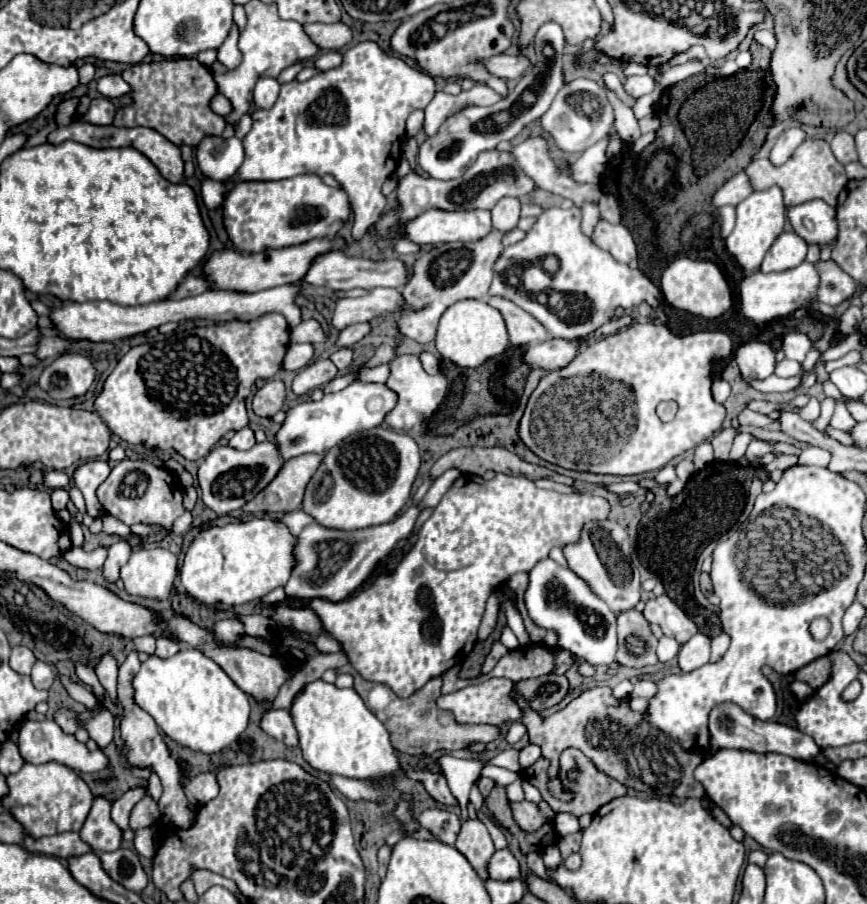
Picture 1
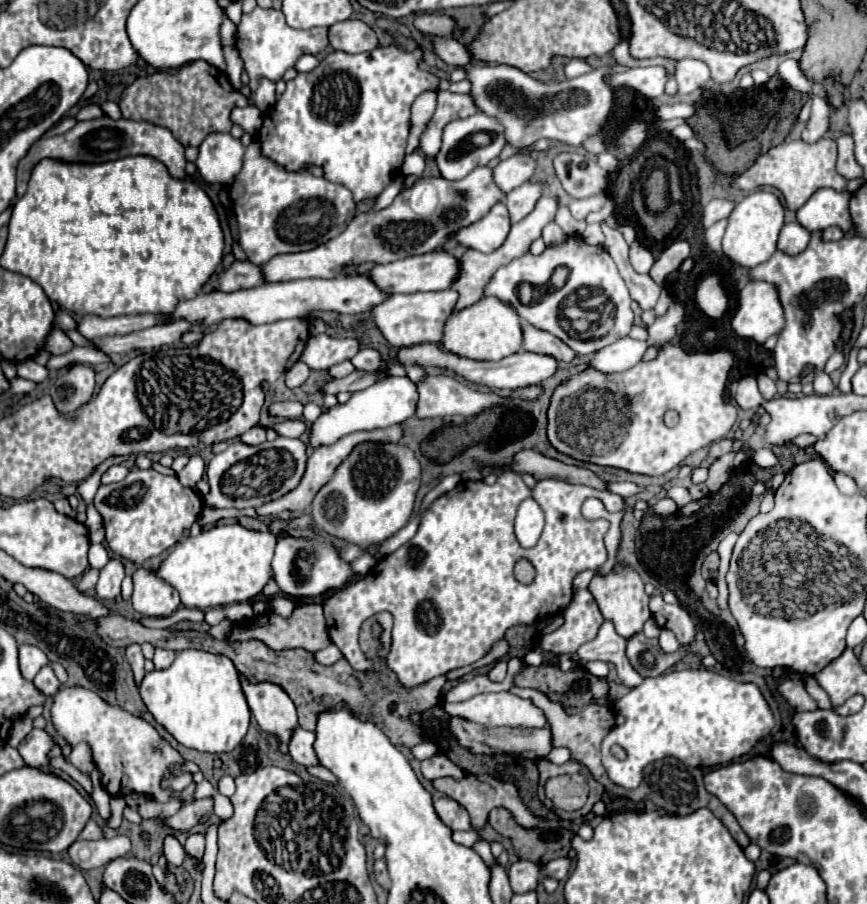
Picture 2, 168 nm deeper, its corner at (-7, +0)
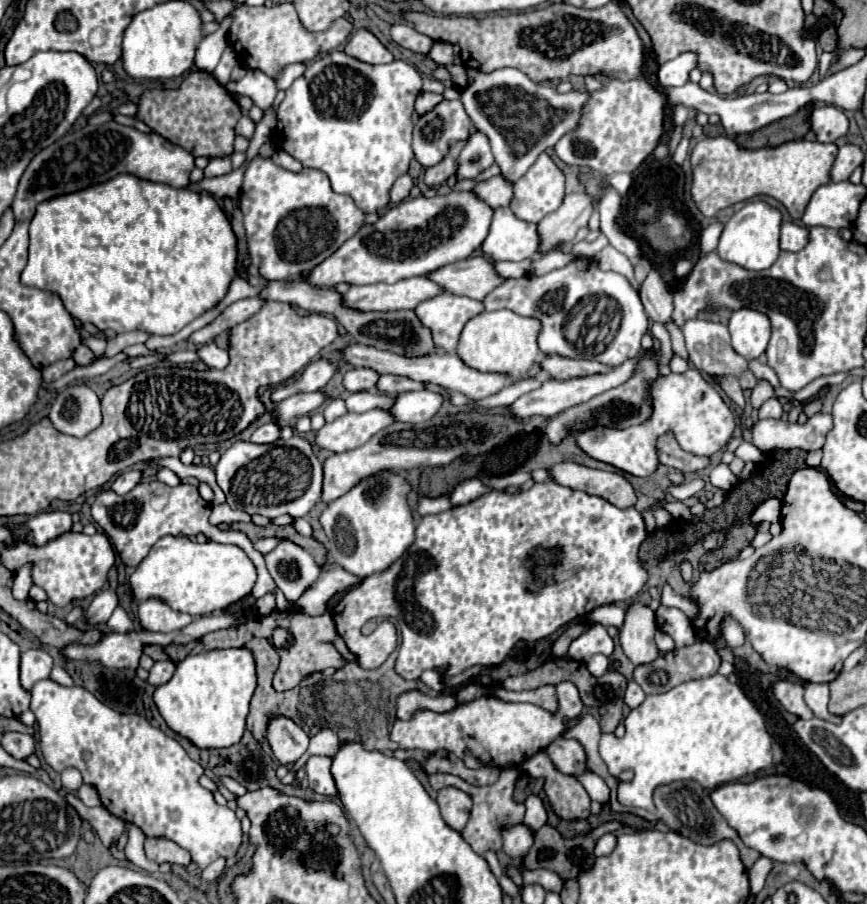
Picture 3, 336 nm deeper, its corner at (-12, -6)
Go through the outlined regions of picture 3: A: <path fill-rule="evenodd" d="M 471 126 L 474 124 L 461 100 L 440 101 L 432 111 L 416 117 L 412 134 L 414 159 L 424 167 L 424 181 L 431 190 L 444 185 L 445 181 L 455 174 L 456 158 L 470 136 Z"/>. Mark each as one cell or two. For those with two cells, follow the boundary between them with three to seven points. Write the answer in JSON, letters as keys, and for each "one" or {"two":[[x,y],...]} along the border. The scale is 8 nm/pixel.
{"A":{"two":[[465,141],[455,142],[441,161],[424,169]]}}

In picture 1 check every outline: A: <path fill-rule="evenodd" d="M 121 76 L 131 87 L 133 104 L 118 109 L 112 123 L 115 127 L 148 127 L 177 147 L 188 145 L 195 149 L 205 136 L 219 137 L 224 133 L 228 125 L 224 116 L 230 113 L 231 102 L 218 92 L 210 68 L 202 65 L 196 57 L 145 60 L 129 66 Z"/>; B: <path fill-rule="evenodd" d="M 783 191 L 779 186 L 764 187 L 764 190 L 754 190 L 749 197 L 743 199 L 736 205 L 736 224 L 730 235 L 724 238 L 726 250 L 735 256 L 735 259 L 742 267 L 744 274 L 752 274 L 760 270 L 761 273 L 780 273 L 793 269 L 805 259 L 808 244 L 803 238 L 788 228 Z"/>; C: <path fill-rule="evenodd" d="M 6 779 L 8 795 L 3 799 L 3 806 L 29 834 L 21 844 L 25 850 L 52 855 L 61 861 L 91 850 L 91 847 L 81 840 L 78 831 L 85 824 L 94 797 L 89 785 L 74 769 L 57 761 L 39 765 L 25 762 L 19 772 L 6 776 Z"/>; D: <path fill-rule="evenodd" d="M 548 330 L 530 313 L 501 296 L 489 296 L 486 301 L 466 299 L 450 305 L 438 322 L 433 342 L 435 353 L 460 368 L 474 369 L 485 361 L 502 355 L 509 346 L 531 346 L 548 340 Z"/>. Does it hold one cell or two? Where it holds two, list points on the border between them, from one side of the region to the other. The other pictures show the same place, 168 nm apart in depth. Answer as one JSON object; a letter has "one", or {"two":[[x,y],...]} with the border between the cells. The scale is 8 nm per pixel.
{"A":{"two":[[217,91],[211,97],[209,107],[216,114],[223,116]]},"B":{"two":[[787,228],[775,238],[766,251],[760,262],[760,269]]},"C":{"two":[[77,832],[69,830],[37,837],[29,835]]},"D":{"two":[[485,302],[490,304],[502,317],[510,345]]}}

